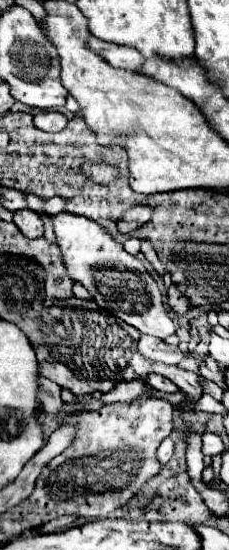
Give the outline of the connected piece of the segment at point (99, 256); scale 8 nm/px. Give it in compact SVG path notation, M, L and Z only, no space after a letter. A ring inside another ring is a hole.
M71 212L55 214L53 228L71 280L79 280L81 284L85 284L97 306L109 310L143 334L167 338L177 332L177 326L171 320L165 302L153 300L153 276L145 270L143 262L137 260L137 256L131 256L123 248L123 244L119 244L109 234L109 230L85 216Z

